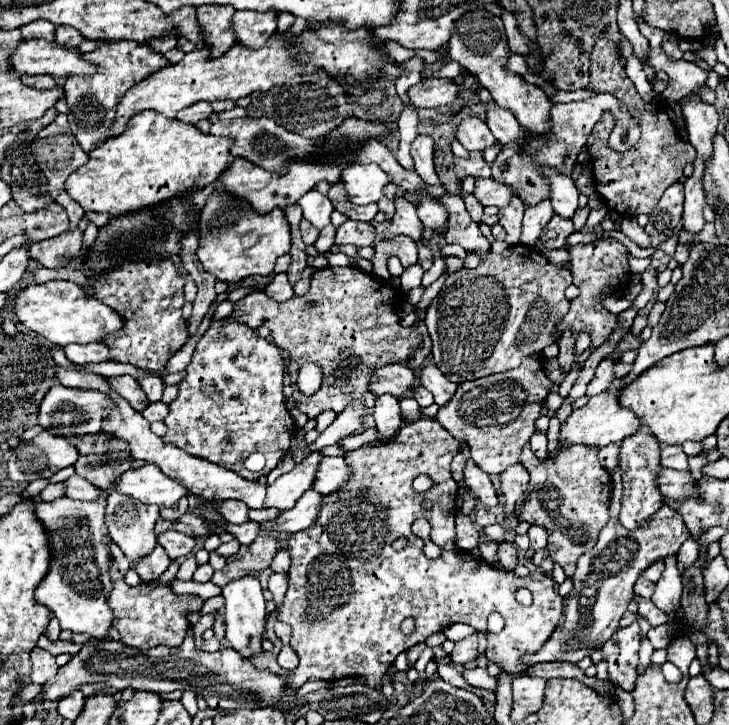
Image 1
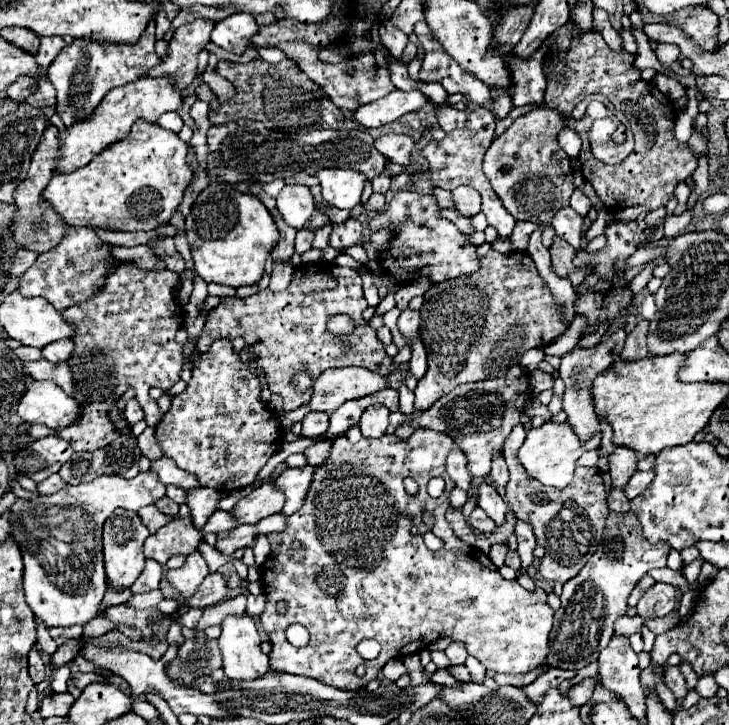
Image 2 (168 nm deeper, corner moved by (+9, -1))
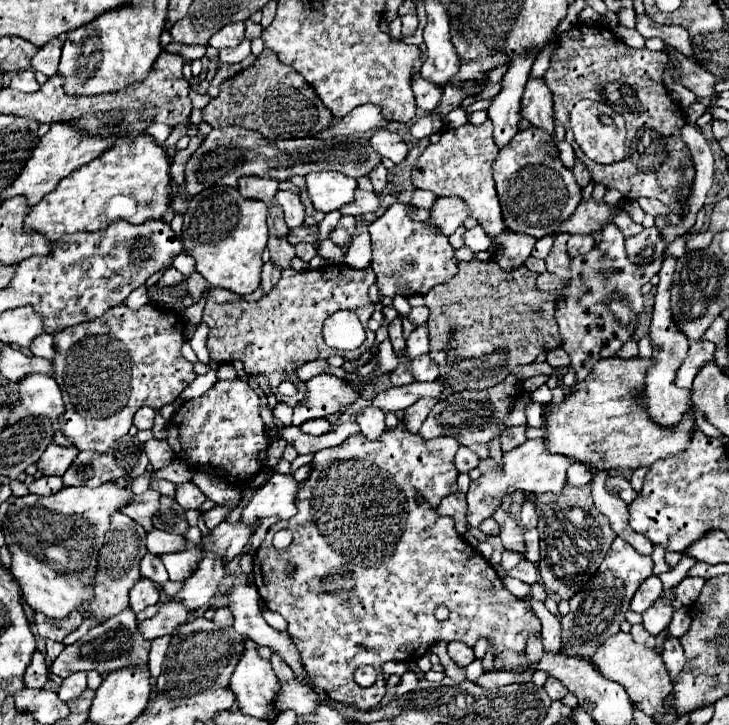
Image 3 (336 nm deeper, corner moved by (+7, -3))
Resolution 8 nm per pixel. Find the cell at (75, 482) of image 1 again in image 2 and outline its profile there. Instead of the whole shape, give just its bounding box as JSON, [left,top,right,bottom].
[38,474,66,494]

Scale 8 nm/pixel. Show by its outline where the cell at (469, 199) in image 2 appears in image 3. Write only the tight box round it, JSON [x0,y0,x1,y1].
[430,198,470,236]

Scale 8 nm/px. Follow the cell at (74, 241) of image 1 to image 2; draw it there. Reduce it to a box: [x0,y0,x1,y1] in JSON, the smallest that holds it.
[8,248,36,278]

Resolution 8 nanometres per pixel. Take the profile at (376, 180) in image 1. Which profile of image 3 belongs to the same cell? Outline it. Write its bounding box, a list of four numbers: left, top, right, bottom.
[306,172,356,212]

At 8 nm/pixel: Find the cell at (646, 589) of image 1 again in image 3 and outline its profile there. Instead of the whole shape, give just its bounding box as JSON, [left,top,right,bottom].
[630,574,662,614]

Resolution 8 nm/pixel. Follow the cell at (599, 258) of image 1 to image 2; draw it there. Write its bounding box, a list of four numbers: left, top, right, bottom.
[550,238,584,288]

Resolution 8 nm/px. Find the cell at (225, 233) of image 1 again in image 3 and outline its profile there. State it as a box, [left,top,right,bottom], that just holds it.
[184,186,268,294]

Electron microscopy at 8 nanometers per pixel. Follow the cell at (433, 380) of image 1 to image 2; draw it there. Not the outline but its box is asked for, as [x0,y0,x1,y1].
[410,338,426,378]

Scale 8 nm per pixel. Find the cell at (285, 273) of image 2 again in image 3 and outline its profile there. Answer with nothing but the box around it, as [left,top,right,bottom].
[268,236,296,270]

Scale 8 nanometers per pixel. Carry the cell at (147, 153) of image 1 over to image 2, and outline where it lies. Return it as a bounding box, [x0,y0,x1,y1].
[44,122,192,230]

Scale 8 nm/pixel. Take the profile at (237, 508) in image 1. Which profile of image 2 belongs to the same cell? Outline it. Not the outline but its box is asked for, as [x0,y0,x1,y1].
[186,486,220,528]

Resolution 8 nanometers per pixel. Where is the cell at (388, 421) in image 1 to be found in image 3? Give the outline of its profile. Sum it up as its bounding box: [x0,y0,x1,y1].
[356,406,386,440]

